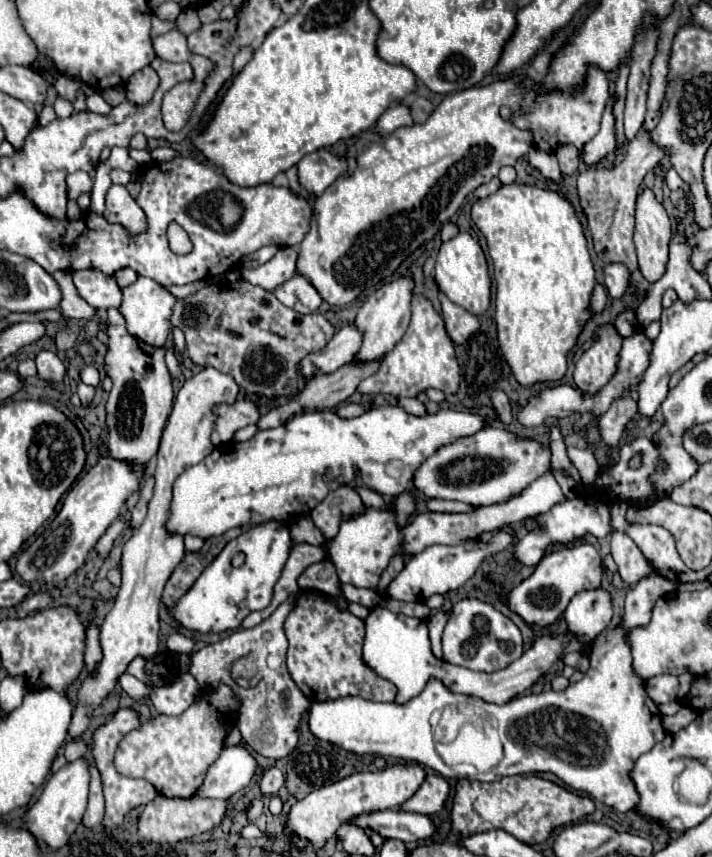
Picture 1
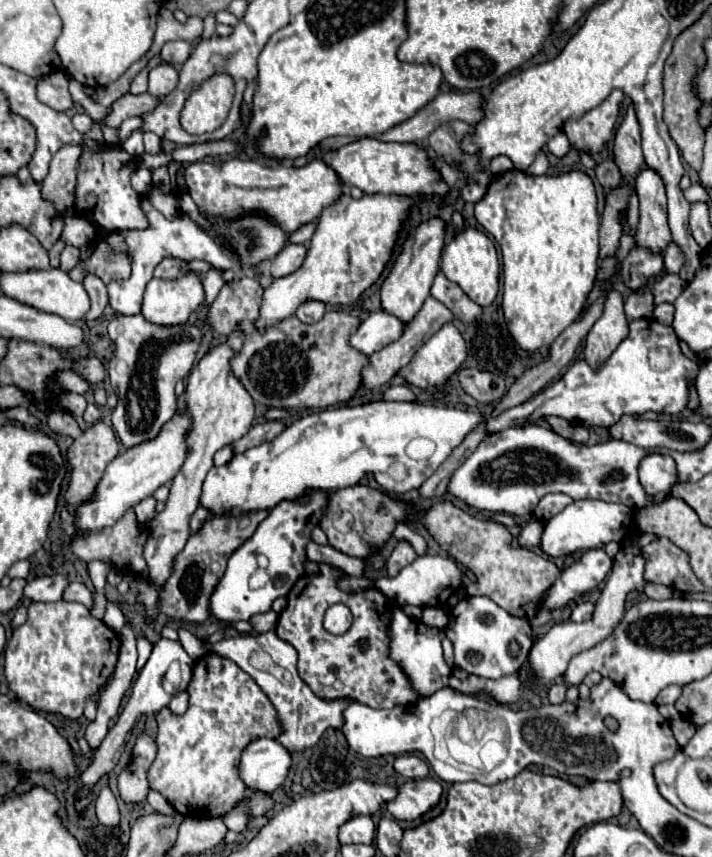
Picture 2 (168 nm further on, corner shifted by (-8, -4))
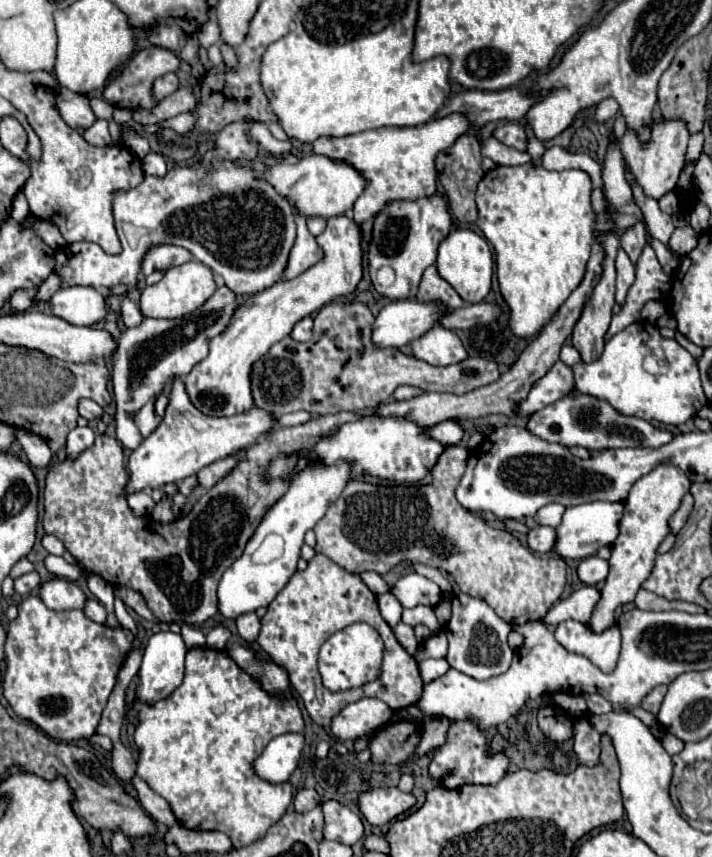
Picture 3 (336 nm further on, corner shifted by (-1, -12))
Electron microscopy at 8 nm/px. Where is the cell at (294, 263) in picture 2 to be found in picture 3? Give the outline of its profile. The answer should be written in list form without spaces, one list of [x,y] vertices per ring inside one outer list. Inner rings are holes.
[[[296,214],[296,239],[293,244],[293,250],[289,254],[289,264],[287,270],[283,274],[285,280],[297,278],[299,274],[303,274],[309,266],[321,262],[323,258],[323,250],[321,246],[315,242],[315,236],[307,230],[306,218],[303,214]]]

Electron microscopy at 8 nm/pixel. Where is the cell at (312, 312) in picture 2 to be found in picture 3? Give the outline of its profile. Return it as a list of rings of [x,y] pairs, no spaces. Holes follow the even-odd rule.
[[[307,316],[307,318],[299,320],[299,322],[293,326],[291,338],[297,340],[297,342],[307,342],[307,340],[311,338],[311,330],[313,330],[313,318]]]

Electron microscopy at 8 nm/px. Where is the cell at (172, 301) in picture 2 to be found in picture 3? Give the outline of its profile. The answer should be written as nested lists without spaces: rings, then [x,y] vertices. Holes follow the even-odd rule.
[[[185,262],[181,266],[165,270],[163,278],[157,284],[151,284],[141,294],[141,312],[149,318],[181,318],[197,310],[205,300],[217,290],[213,270],[201,262]]]

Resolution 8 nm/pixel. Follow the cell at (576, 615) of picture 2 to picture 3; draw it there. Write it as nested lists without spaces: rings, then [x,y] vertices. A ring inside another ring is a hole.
[[[567,620],[555,628],[555,640],[565,650],[587,656],[605,674],[617,666],[621,651],[621,635],[617,625],[601,634],[595,634],[585,624]]]

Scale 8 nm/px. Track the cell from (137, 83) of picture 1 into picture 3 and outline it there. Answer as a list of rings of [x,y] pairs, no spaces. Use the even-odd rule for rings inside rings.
[[[169,72],[169,74],[165,74],[165,76],[161,76],[161,78],[155,80],[153,96],[155,96],[157,100],[161,100],[161,98],[173,94],[177,88],[179,88],[179,78],[177,78],[175,72]]]

